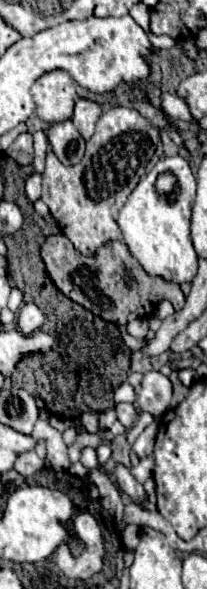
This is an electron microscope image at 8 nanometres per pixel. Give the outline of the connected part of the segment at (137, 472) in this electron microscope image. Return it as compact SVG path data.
M148 457L148 459L142 459L140 465L138 465L138 467L132 467L130 471L132 471L132 475L134 475L140 483L144 483L146 479L150 479L150 477L152 477L152 461L150 461L150 457Z

